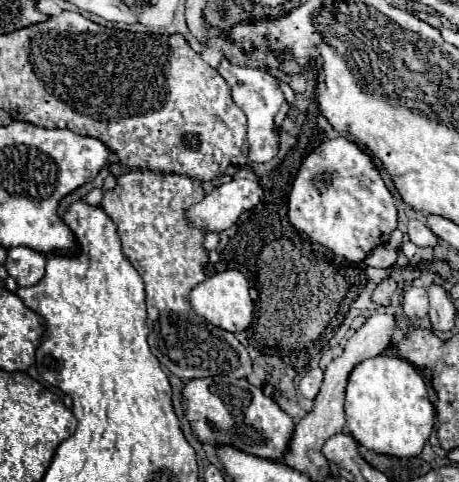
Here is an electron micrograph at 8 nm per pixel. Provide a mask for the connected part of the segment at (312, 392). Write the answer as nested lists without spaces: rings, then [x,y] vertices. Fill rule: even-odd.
[[[314,369],[310,373],[306,373],[306,377],[302,377],[300,381],[300,393],[306,397],[306,399],[314,399],[318,389],[320,389],[320,383],[322,383],[322,369]]]

